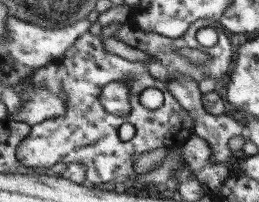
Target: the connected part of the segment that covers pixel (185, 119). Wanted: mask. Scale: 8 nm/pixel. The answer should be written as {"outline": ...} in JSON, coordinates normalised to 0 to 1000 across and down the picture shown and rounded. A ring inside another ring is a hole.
{"outline":[[[340,153],[255,243],[255,262],[131,351],[124,401],[131,421],[178,431],[201,470],[224,470],[255,510],[247,579],[178,589],[116,629],[116,658],[62,718],[62,787],[116,847],[162,847],[201,817],[317,797],[332,817],[332,886],[363,916],[409,906],[432,886],[486,886],[517,866],[510,847],[510,777],[548,748],[579,748],[602,728],[695,738],[741,668],[749,668],[749,599],[726,550],[649,460],[649,431],[579,381],[564,342],[402,252],[386,183],[340,173]],[[440,401],[486,401],[494,421],[494,500],[502,500],[502,569],[448,579],[394,540],[386,520],[386,450]],[[556,441],[610,441],[633,470],[633,510],[618,540],[571,550],[533,510],[533,470]],[[471,609],[517,619],[517,678],[502,698],[456,688],[456,629]]]}

